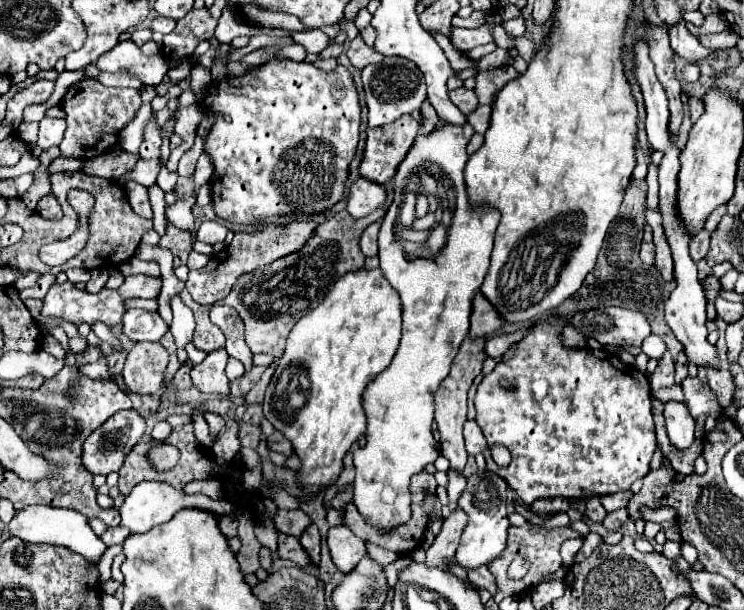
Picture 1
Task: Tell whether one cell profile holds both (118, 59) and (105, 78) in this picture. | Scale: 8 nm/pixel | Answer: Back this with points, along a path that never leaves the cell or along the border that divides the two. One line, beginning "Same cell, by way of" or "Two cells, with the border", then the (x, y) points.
Two cells, with the border (100, 72), (110, 72), (113, 74), (130, 74), (132, 77), (139, 78), (139, 80), (141, 80), (141, 82), (144, 84), (144, 87)

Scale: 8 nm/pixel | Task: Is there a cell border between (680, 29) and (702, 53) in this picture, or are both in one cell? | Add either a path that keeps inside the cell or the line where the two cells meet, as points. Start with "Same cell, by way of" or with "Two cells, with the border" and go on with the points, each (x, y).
Same cell, by way of (688, 44)

